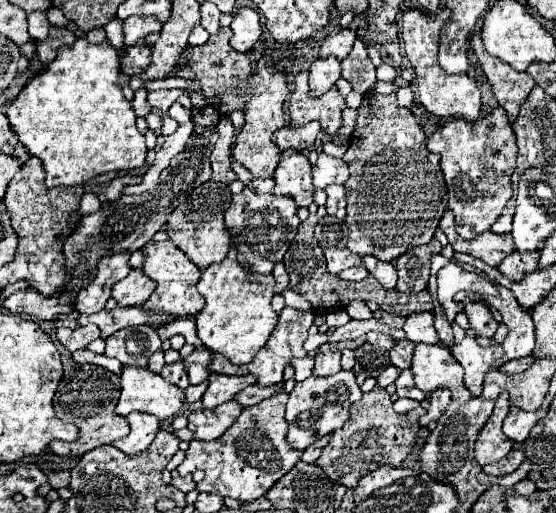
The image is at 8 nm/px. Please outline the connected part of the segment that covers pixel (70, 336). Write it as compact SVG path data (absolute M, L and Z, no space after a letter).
M87 324L87 326L77 326L75 330L71 328L57 328L57 340L69 350L75 352L79 348L87 348L89 342L97 340L101 336L99 328L95 324Z

